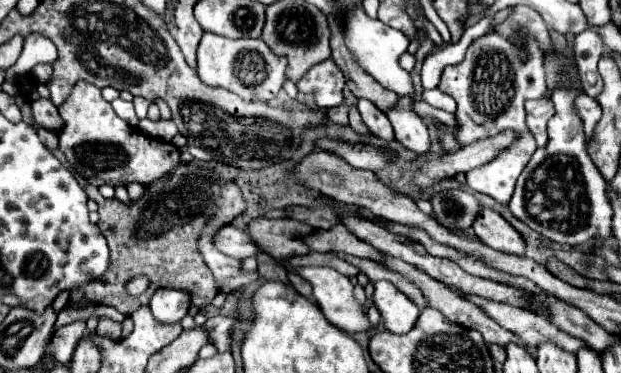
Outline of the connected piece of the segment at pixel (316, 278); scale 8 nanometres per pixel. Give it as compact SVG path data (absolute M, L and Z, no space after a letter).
M287 267L287 269L299 273L303 279L307 279L313 285L313 297L319 303L319 307L325 313L325 317L333 325L337 325L339 329L343 329L347 333L371 333L371 335L375 333L375 329L373 329L371 321L369 321L369 315L363 311L363 305L355 299L353 283L349 281L349 277L337 273L331 267L299 267L299 269Z

